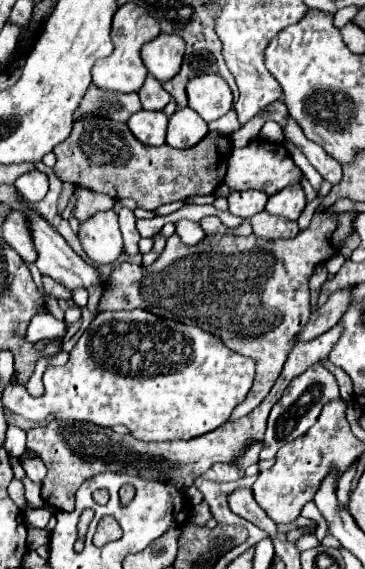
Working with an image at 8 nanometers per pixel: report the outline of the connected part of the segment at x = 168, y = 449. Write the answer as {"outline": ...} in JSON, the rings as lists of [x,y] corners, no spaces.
{"outline":[[[340,325],[332,327],[328,333],[322,333],[320,337],[316,337],[304,345],[296,345],[290,351],[290,355],[284,363],[284,369],[282,369],[280,377],[276,379],[272,391],[250,415],[242,417],[236,423],[226,423],[220,429],[214,429],[212,433],[206,433],[204,437],[196,437],[192,441],[144,443],[144,441],[134,439],[132,435],[118,435],[112,429],[88,425],[88,423],[78,423],[78,421],[72,425],[60,425],[58,421],[52,421],[46,427],[30,429],[26,445],[28,445],[28,449],[36,451],[48,467],[48,475],[42,481],[42,499],[46,501],[46,505],[56,507],[58,511],[72,511],[74,509],[74,493],[78,491],[78,487],[86,479],[94,477],[96,473],[112,471],[116,465],[124,465],[128,469],[126,473],[136,475],[136,477],[144,477],[148,481],[172,483],[178,491],[184,493],[194,483],[194,479],[200,477],[202,473],[206,473],[214,463],[232,461],[232,457],[236,457],[236,453],[240,453],[240,449],[248,441],[252,441],[252,437],[264,437],[266,421],[268,421],[272,405],[278,401],[278,397],[284,393],[288,383],[296,375],[304,373],[316,361],[322,361],[328,357],[332,345],[336,343],[336,337],[340,337]]]}

